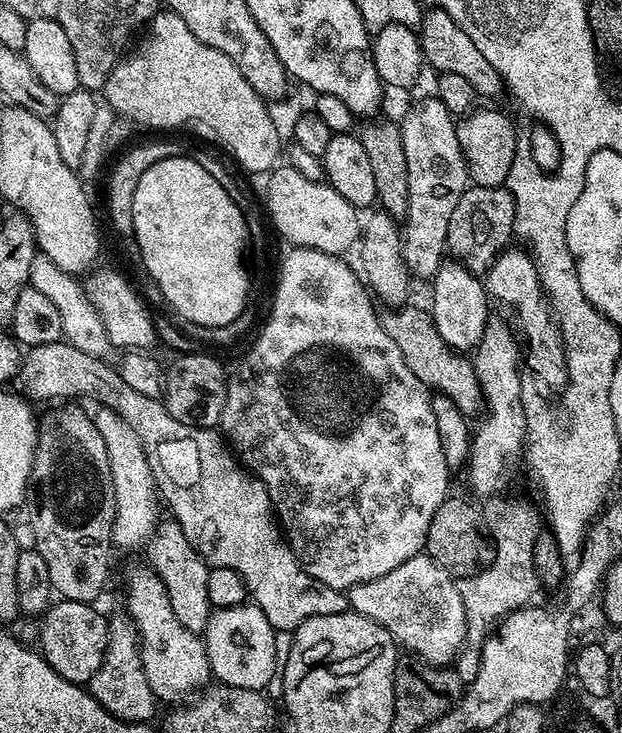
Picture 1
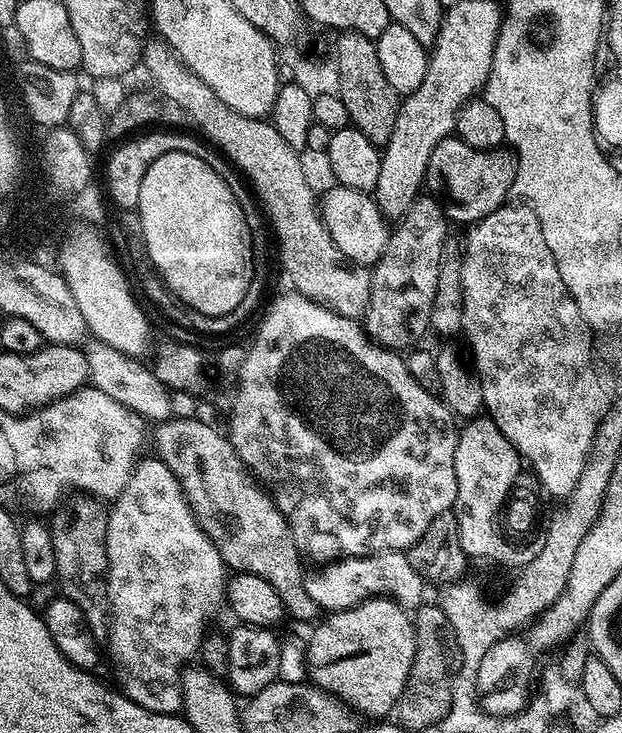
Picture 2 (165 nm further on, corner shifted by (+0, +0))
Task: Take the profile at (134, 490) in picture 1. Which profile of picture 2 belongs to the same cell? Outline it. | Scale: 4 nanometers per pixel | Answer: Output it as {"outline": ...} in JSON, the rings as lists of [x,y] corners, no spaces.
{"outline":[[[141,459],[133,467],[126,486],[110,504],[108,529],[106,530],[106,550],[108,551],[108,635],[106,637],[106,645],[108,644],[108,656],[112,659],[112,668],[116,671],[117,682],[115,681],[115,683],[118,685],[119,691],[129,696],[135,704],[142,706],[146,710],[176,714],[182,708],[180,702],[180,674],[182,667],[191,661],[188,660],[191,656],[193,659],[199,653],[200,641],[206,634],[204,626],[208,620],[208,615],[219,604],[221,607],[225,603],[226,565],[218,550],[215,548],[215,544],[211,542],[211,538],[203,532],[194,518],[194,514],[188,505],[188,500],[184,497],[184,491],[180,488],[180,483],[174,478],[174,474],[160,459],[151,459]]]}

